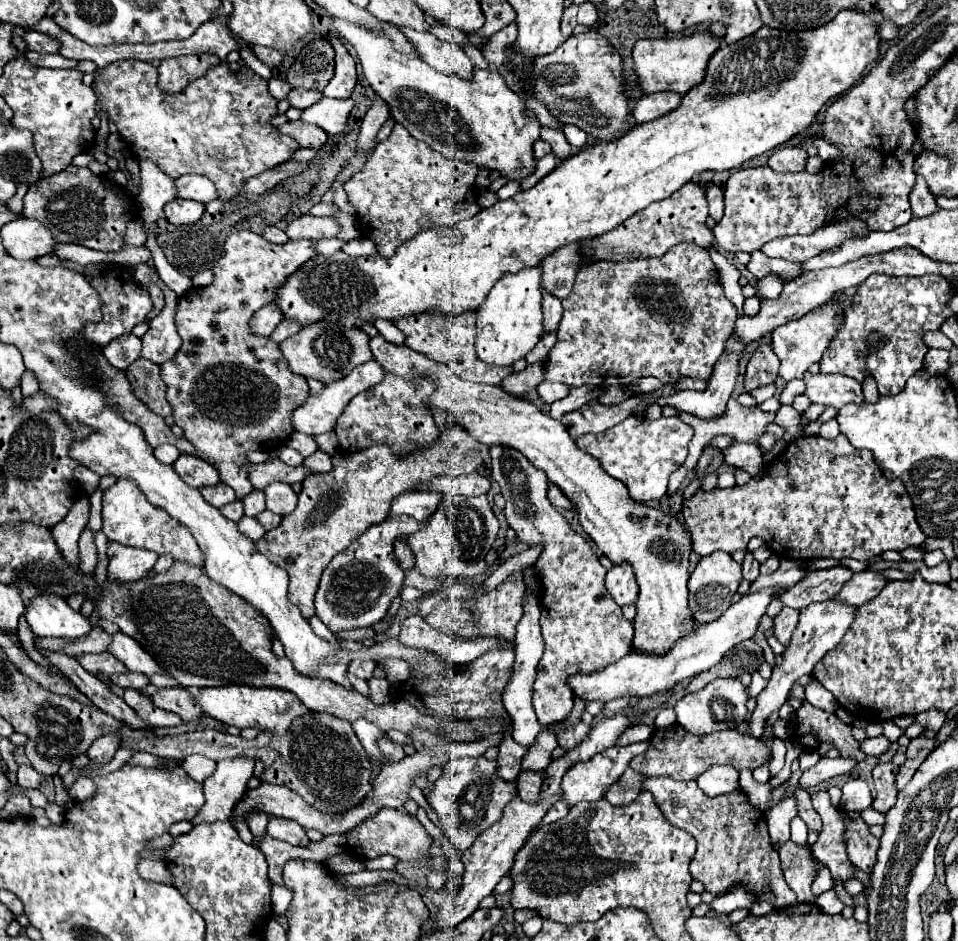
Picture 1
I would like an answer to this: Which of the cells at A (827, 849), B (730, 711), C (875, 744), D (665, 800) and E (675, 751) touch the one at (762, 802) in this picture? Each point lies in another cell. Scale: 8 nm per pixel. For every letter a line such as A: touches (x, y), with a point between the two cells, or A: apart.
A: apart
B: apart
C: apart
D: touches (750, 802)
E: touches (746, 768)

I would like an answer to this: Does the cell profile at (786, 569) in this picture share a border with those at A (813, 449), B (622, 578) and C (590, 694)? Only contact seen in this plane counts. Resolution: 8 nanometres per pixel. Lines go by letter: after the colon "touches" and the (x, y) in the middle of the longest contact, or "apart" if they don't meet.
A: touches (794, 559)
B: apart
C: touches (768, 587)

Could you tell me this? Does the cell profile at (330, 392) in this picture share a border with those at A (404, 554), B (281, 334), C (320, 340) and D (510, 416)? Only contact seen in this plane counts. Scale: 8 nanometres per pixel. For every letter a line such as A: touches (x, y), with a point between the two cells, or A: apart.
A: apart
B: apart
C: touches (349, 372)
D: touches (379, 364)

